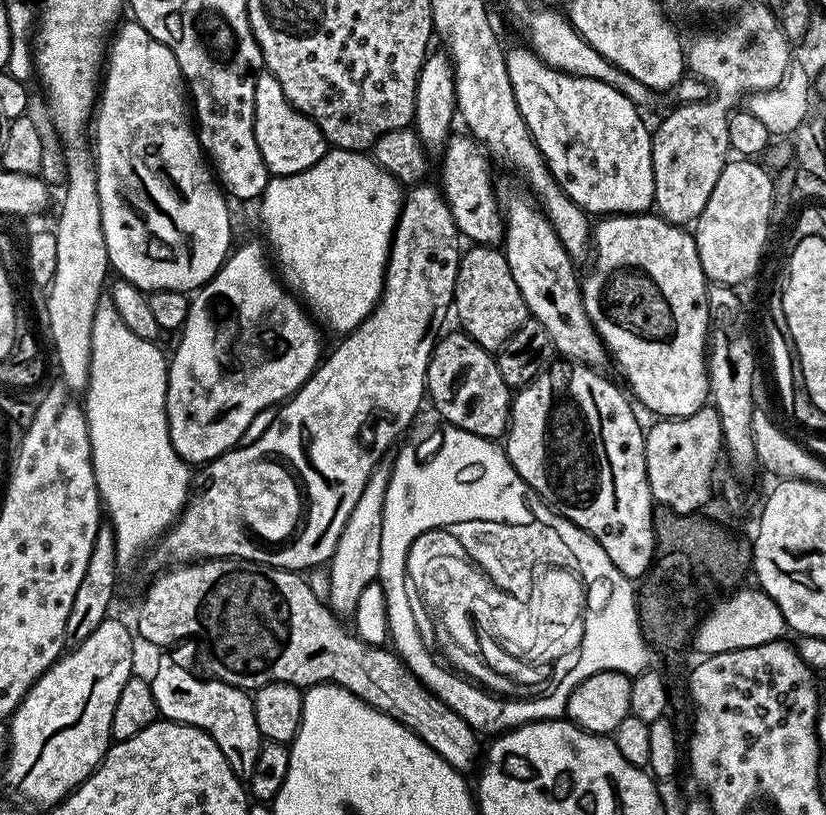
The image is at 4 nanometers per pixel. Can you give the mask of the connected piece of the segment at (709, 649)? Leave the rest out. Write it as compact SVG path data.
M744 586L721 595L724 597L709 612L707 609L706 615L699 621L694 633L694 648L696 644L700 654L713 656L730 650L746 650L762 646L766 642L781 639L789 631L788 623L784 621L782 610L778 610L774 598L760 591L759 587L748 587Z

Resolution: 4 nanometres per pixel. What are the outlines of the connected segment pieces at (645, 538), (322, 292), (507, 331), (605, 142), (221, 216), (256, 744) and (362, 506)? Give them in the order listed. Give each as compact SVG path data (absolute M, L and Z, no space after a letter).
M567 358L549 363L512 397L506 451L516 473L544 499L544 503L583 532L589 532L621 574L636 582L648 575L656 559L656 535L652 529L654 501L644 457L645 429L640 428L640 420L632 409L633 401L620 393L618 385L600 375L604 374Z
M329 147L324 156L318 158L318 162L314 162L314 166L310 166L298 174L272 176L266 186L264 195L258 201L258 207L260 207L260 224L264 227L265 238L263 237L263 239L270 249L271 259L278 269L281 281L307 305L311 315L317 321L323 322L325 320L334 331L340 332L339 334L353 332L376 309L376 305L380 303L380 295L384 292L384 275L388 269L388 255L392 249L392 235L396 232L396 223L400 217L402 207L402 185L400 181L394 179L386 170L378 167L371 155Z
M477 244L469 247L460 257L458 278L454 286L452 303L454 316L460 319L459 327L478 346L482 346L493 354L530 319L526 298L522 298L522 290L518 290L518 282L514 282L514 274L510 270L508 260L499 247Z
M531 47L511 48L506 52L506 70L510 74L510 86L514 90L514 98L518 102L518 110L522 114L522 118L526 122L526 126L530 130L530 134L534 138L534 142L538 146L538 150L542 154L542 158L548 164L550 174L554 174L554 178L558 182L561 190L579 206L583 212L587 212L596 218L605 216L631 216L633 214L644 214L653 207L654 204L654 166L652 165L652 133L651 127L644 125L644 120L640 117L641 109L631 100L626 98L626 94L622 94L614 86L610 86L601 80L594 78L586 78L585 76L571 76L554 68L550 64L545 64Z
M121 23L115 29L114 35L107 45L106 63L102 68L102 83L98 88L98 103L94 108L96 181L98 182L98 198L102 210L102 230L106 238L108 262L111 271L119 279L130 281L131 284L138 286L146 293L158 290L178 290L179 292L193 290L192 288L202 287L223 266L224 259L228 256L228 243L232 240L232 220L228 217L229 201L204 155L204 149L200 147L200 138L194 127L194 116L190 111L190 96L186 91L184 75L178 66L178 58L174 58L172 51L162 42L158 42L158 38L149 34L141 24L127 23Z
M172 656L162 657L156 673L150 676L156 711L163 719L189 724L210 734L218 750L226 754L226 762L230 762L234 774L247 778L254 770L254 761L258 759L258 750L262 743L258 722L254 722L251 695L233 684L215 678L207 679L203 680L198 673L191 672Z
M384 466L376 468L370 474L354 510L350 510L350 518L346 518L346 526L342 526L342 534L338 538L338 546L334 550L332 559L326 565L326 571L328 571L327 603L334 613L344 618L351 617L354 606L358 606L358 594L362 594L366 586L377 583L380 575L382 506L386 502L389 475L389 469Z

